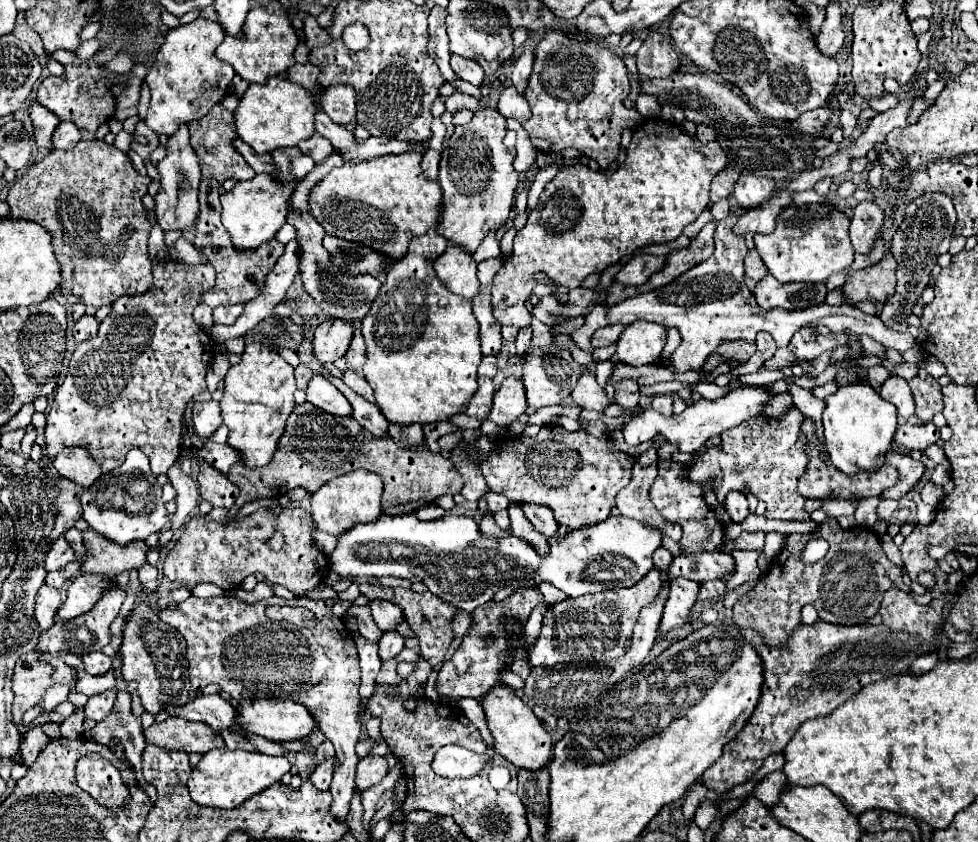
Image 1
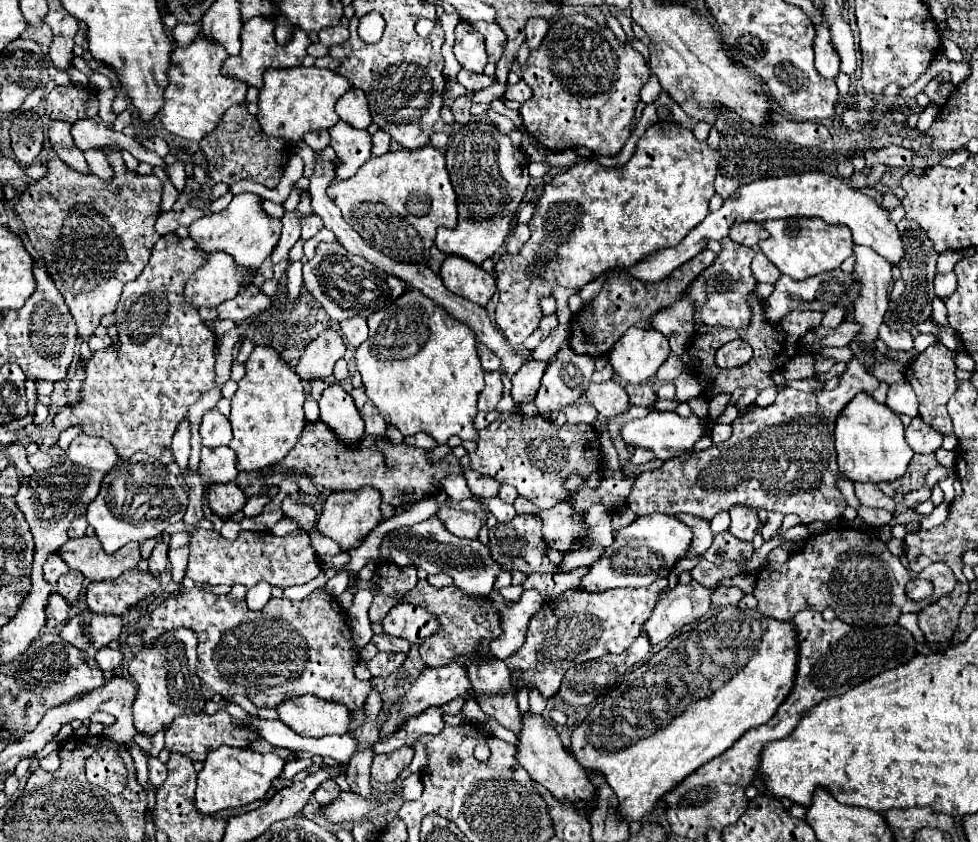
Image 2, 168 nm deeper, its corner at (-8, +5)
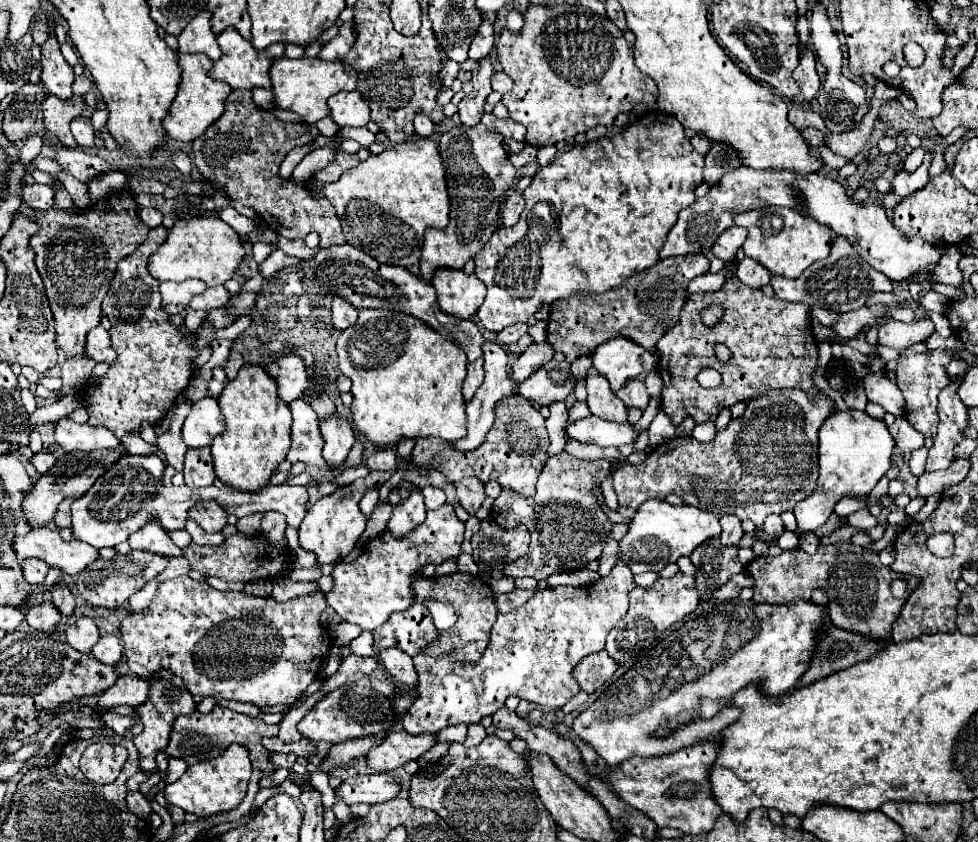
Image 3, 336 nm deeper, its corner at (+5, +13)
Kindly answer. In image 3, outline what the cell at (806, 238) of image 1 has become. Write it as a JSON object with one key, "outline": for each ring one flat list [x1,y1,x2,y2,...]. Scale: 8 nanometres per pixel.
{"outline":[[769,206,763,210,743,212,735,216,735,224,745,226,749,230,749,236,743,244,745,254,761,262,771,274,797,278,813,262,827,258,831,250,831,228,791,208]]}

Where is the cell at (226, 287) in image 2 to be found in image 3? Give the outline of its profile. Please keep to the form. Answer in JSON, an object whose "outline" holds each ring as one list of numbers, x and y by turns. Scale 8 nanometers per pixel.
{"outline":[[185,280,185,282,161,282,159,286,163,306,167,308,169,314,179,314,193,296,203,294,207,290,207,284,203,280]]}

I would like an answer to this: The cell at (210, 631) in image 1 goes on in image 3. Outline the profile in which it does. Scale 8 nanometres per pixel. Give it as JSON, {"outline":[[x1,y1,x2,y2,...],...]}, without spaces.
{"outline":[[189,576,165,580,159,584,149,608,129,614,121,622,127,666,141,678,155,676,161,668,169,668,183,678,195,702,201,702,205,696,213,696,251,702,255,706,291,706,295,698,317,680,321,660,331,650,333,640,321,626,321,612,325,606,323,592,277,602,271,596,221,592,211,588,205,580,193,580]]}

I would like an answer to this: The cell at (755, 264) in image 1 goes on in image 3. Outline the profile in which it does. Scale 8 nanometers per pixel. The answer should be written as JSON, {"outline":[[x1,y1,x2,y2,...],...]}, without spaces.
{"outline":[[745,256,739,264,737,264,737,278,751,286,751,288,761,288,765,284,769,284,771,272,765,266,759,266,759,262,755,262,753,258]]}

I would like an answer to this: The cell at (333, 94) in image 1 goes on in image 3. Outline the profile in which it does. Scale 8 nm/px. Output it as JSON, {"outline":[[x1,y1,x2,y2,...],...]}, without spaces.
{"outline":[[357,90,337,92,327,104,331,108,331,118,339,126,365,126,369,122,369,106]]}

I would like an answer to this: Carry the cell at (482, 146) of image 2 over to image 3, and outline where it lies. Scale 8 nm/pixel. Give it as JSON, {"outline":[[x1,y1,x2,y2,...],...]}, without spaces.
{"outline":[[455,124,439,138,439,154,447,172,447,190,451,198,449,224,443,230,429,228,425,232,421,254,421,278,431,280,435,268,463,268,499,228,501,196,515,184,517,170,509,162,503,148,503,136,487,130,483,124]]}

